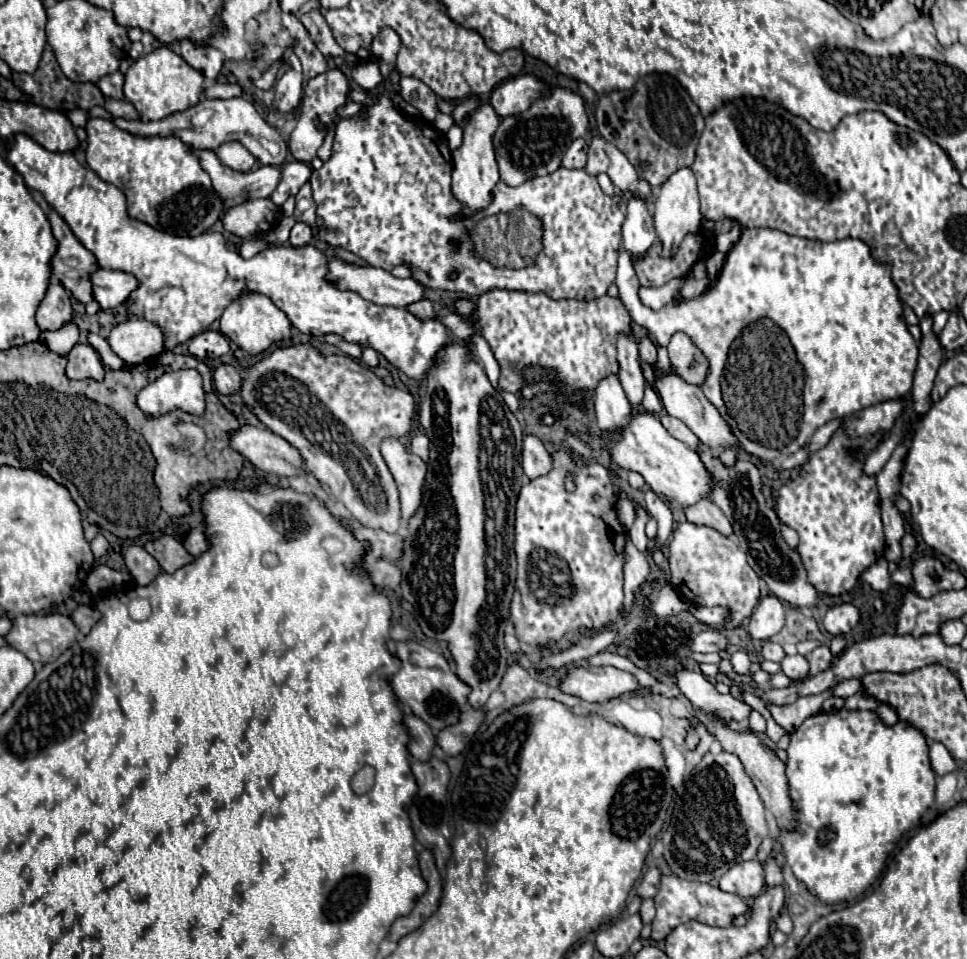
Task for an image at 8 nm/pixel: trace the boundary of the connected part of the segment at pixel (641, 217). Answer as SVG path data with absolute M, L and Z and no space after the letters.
M631 197L627 203L627 219L623 223L623 249L631 255L631 261L635 261L635 257L645 257L655 241L657 235L647 203Z

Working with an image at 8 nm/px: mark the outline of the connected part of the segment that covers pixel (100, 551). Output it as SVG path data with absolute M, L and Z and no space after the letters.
M97 535L93 541L91 541L91 551L95 555L95 559L101 559L105 553L107 553L107 539L103 535Z

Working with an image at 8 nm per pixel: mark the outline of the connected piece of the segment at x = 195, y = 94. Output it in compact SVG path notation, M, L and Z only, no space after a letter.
M157 47L155 51L133 61L129 71L125 73L123 91L125 99L138 110L142 121L159 121L171 113L197 105L201 97L201 85L203 85L203 75L197 69L189 67L169 47Z

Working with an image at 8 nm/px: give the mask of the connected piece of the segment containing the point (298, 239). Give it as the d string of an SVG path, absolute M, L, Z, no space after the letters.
M295 223L295 227L291 229L291 237L289 237L289 243L293 247L303 247L303 245L309 245L313 239L313 233L311 233L311 227L305 225L305 223Z

